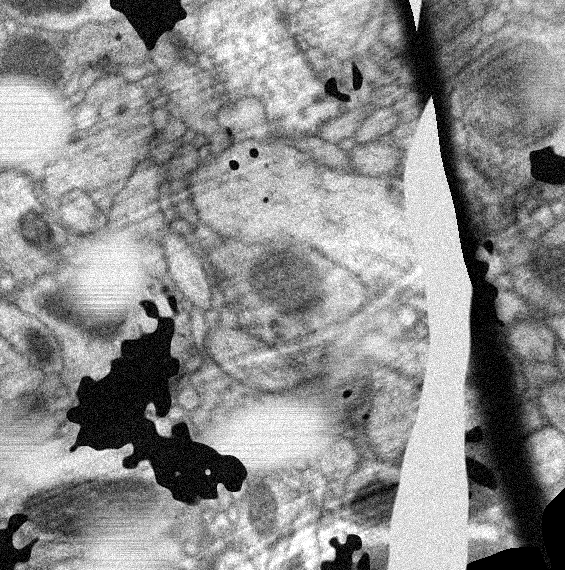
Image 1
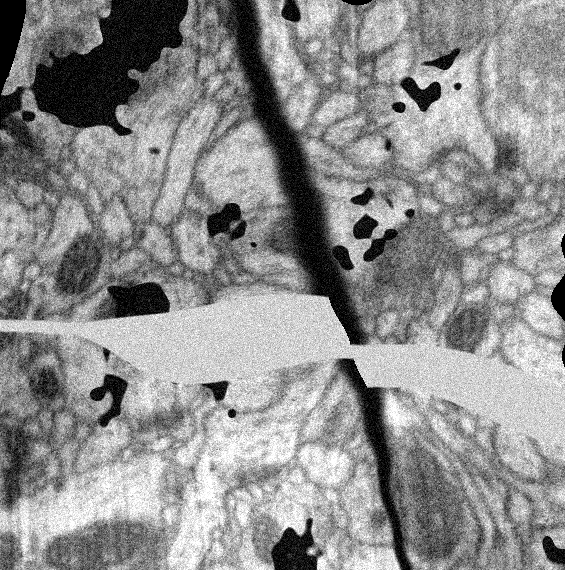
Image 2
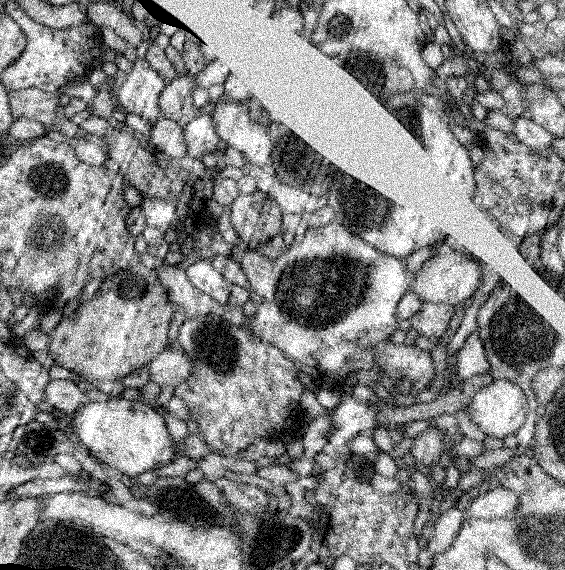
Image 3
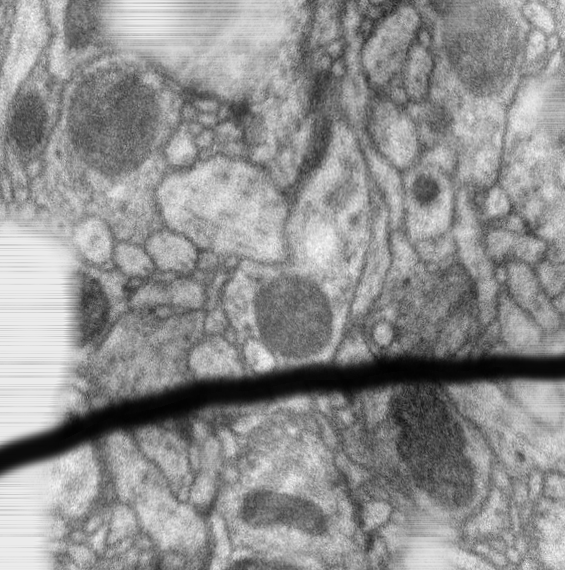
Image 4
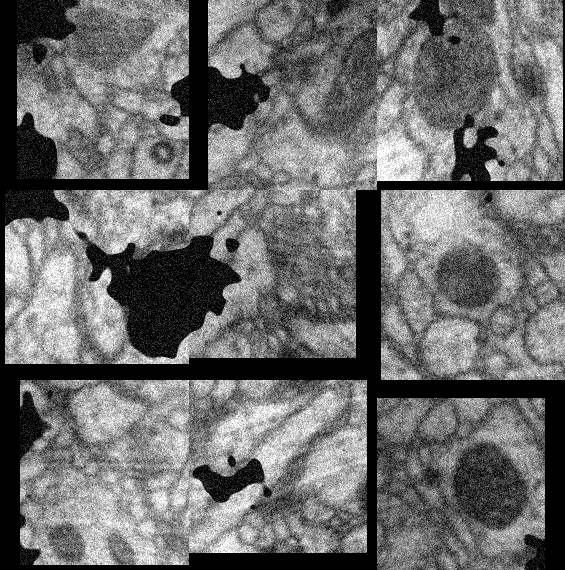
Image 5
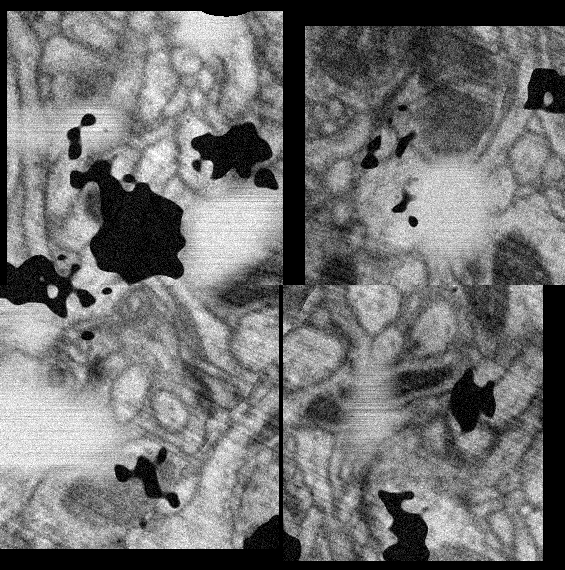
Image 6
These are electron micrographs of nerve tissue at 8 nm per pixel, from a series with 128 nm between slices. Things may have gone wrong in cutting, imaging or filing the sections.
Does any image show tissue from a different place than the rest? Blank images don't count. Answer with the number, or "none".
3

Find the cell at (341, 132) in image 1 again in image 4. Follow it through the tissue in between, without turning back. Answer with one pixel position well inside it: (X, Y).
(395, 135)

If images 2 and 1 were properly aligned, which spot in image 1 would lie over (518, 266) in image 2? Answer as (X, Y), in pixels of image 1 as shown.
(535, 296)

